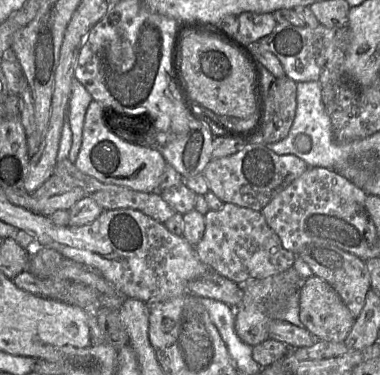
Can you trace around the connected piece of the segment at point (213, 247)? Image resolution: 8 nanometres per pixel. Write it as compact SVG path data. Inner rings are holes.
M224 203L220 210L210 209L204 217L205 232L195 245L198 257L215 272L238 284L270 277L300 264L298 256L283 247L260 211Z

